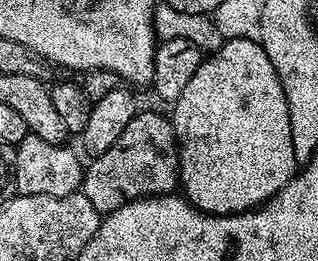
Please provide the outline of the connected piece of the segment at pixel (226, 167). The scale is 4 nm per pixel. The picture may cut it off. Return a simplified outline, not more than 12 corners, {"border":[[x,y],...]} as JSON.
{"border":[[256,39],[211,52],[171,107],[179,186],[255,211],[296,174]]}

